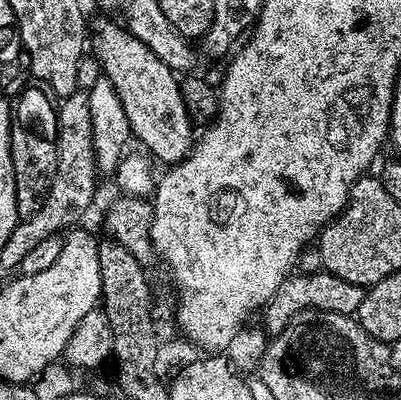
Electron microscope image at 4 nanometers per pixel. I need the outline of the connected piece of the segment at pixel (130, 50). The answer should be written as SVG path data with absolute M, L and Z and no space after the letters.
M108 17L100 18L104 19L90 27L90 51L100 62L103 78L114 85L122 109L126 109L132 139L140 142L153 160L161 159L164 165L181 163L192 150L194 124L188 115L188 106L182 101L177 72L162 65L162 61L158 61L138 37L131 35L127 27L119 22L111 23Z

